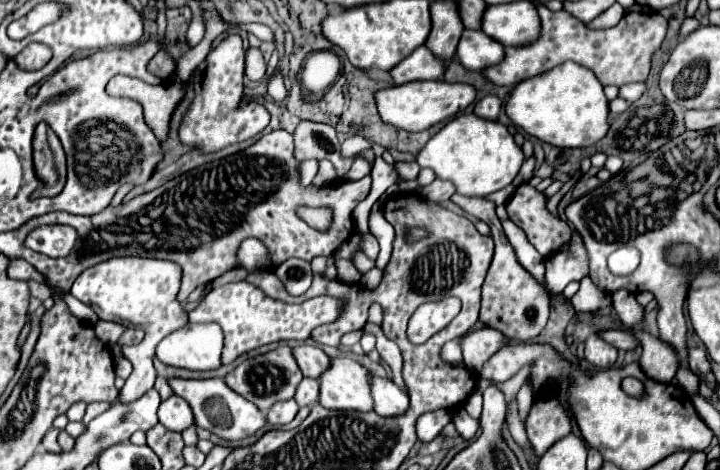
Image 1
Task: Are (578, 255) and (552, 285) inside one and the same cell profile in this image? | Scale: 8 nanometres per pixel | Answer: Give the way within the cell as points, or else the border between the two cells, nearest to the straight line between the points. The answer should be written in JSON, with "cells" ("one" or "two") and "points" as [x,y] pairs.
{"cells":"one","points":[[568,268]]}

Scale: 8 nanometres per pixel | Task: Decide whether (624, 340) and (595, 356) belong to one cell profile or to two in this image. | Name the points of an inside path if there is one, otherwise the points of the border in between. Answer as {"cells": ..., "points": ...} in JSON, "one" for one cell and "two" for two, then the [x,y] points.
{"cells":"two","points":[[597,333],[600,337],[602,337],[602,339],[604,339],[604,341],[607,341],[610,345],[613,345],[617,350],[621,352]]}

